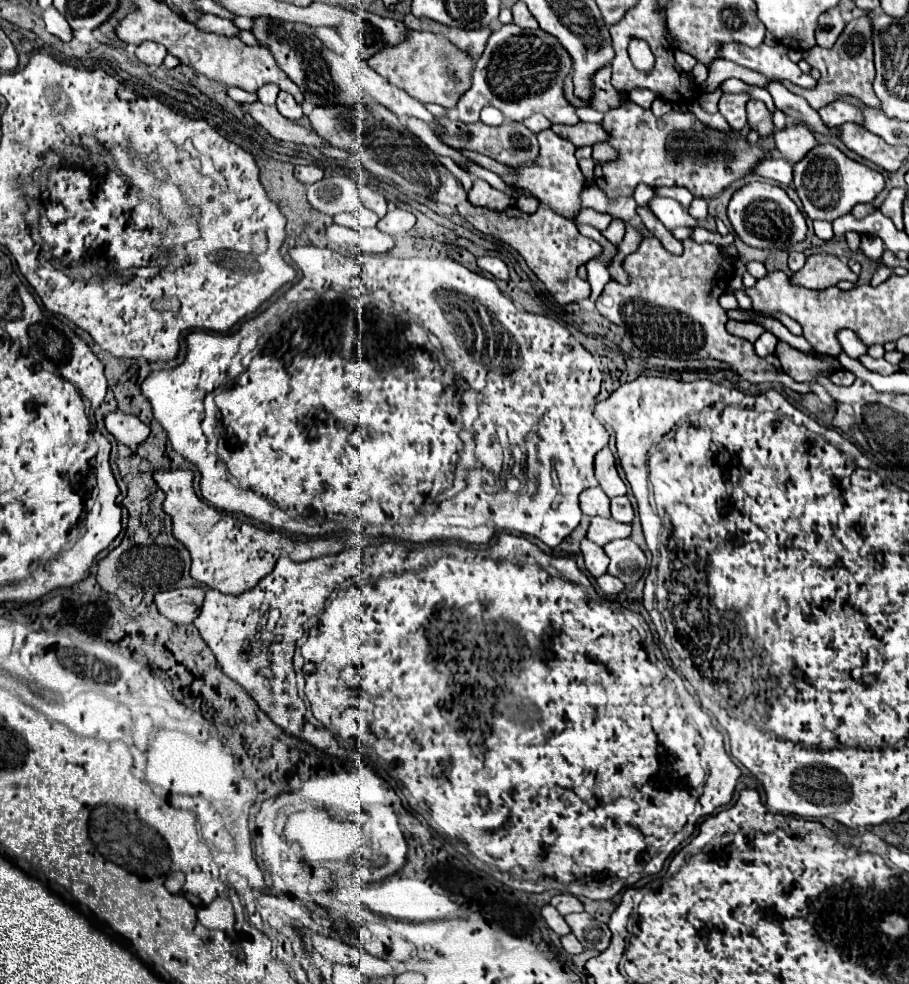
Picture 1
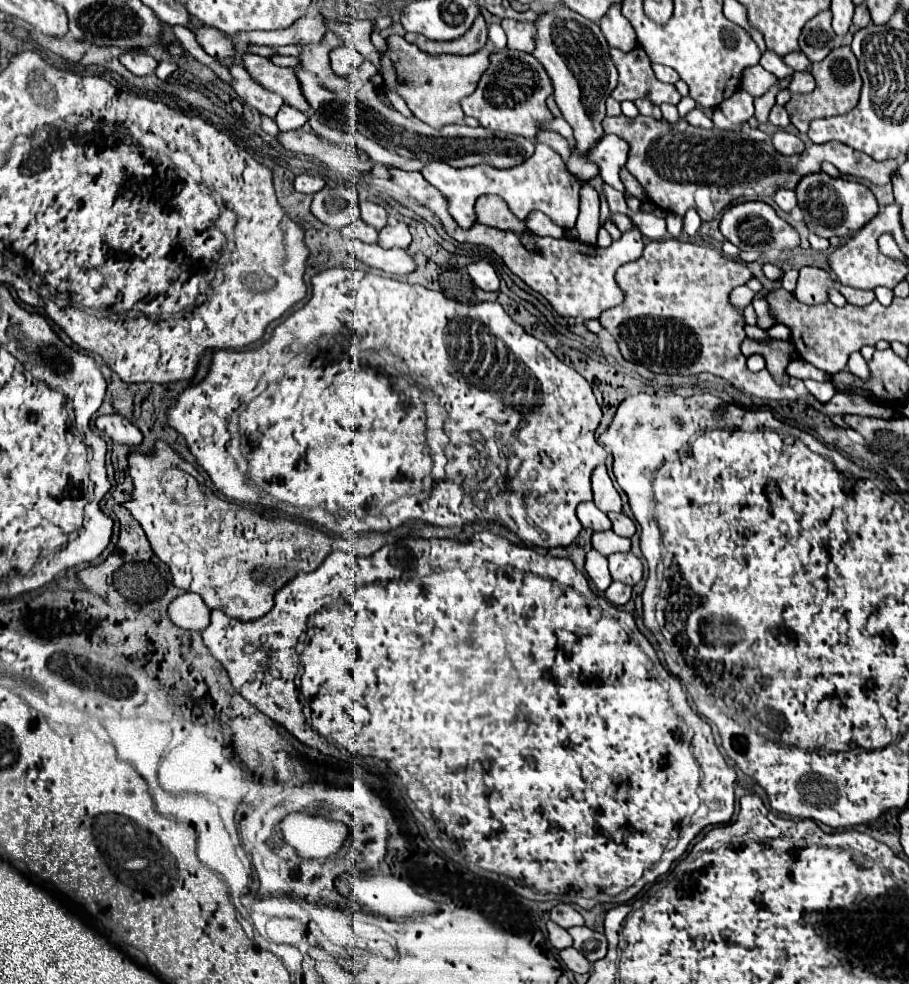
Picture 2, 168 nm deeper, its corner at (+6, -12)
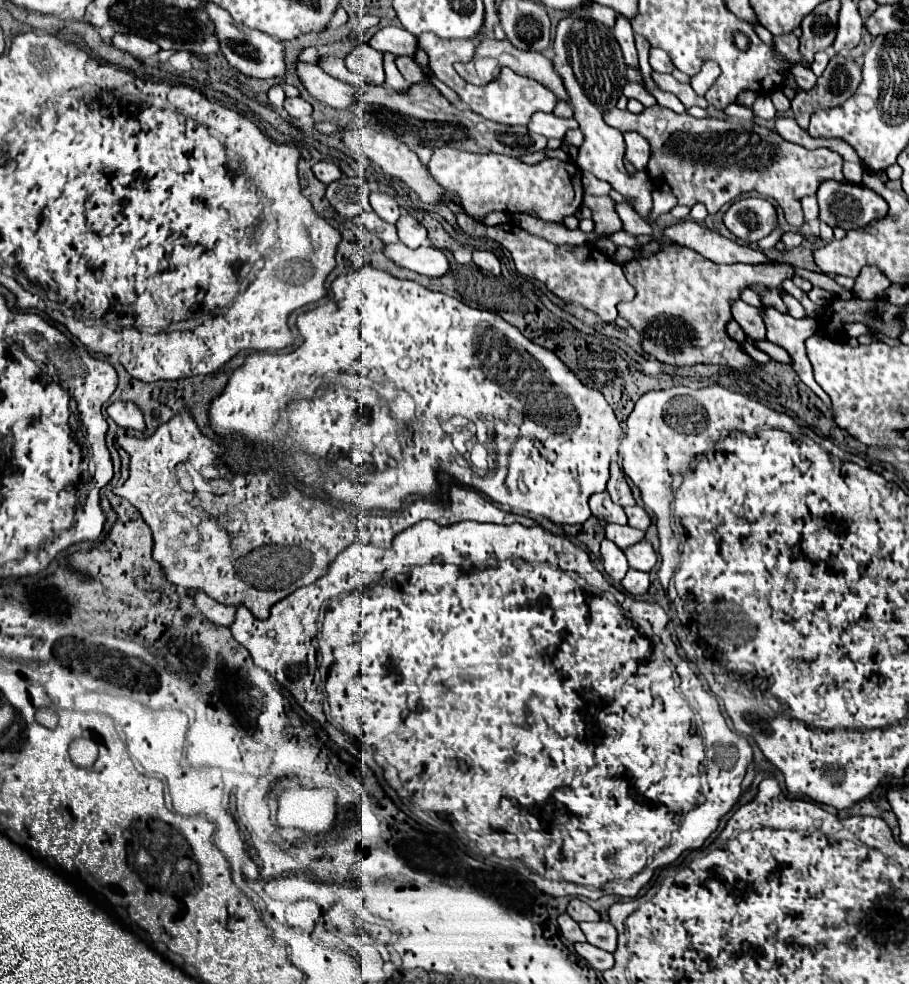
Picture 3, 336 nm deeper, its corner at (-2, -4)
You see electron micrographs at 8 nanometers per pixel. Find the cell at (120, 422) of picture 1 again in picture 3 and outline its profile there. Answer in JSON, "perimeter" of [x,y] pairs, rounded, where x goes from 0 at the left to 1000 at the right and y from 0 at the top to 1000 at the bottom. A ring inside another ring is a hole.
{"perimeter":[[[125,409],[119,413],[119,423],[132,433],[132,435],[143,435],[143,437],[158,437],[158,425],[156,419],[150,411],[145,409]]]}

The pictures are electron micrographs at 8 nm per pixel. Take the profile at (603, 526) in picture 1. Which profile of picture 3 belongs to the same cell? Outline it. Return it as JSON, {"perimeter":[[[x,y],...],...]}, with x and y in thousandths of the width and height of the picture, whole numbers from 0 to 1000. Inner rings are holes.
{"perimeter":[[[669,533],[667,535],[667,547],[673,549],[680,557],[691,557],[695,553],[702,553],[708,549],[706,539],[697,539],[695,535],[682,535],[682,533]]]}

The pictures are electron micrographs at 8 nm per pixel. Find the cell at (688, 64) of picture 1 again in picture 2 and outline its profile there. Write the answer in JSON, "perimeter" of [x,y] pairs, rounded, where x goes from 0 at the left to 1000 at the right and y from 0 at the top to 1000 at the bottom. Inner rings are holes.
{"perimeter":[[[717,65],[717,71],[719,71],[719,77],[722,77],[726,83],[744,85],[744,83],[748,81],[748,79],[746,79],[746,75],[744,75],[739,69],[730,67],[730,65]]]}

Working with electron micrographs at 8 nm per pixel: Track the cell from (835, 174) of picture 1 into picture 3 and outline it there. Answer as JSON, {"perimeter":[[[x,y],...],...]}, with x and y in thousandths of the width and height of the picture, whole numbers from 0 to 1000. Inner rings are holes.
{"perimeter":[[[906,183],[898,195],[900,209],[902,209],[902,224],[909,226],[915,232],[928,232],[928,234],[942,234],[953,228],[957,228],[964,222],[972,222],[977,215],[977,205],[964,197],[961,193],[948,189],[948,187],[937,187],[937,185],[917,185],[917,183]]]}

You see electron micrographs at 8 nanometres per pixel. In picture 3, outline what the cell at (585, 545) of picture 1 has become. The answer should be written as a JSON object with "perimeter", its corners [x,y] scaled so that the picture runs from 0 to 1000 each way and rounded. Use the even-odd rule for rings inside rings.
{"perimeter":[[[662,549],[662,555],[660,555],[660,563],[662,563],[662,569],[664,569],[664,579],[667,583],[682,591],[689,581],[691,581],[691,571],[689,571],[689,565],[684,563],[684,559],[671,551],[671,549]]]}

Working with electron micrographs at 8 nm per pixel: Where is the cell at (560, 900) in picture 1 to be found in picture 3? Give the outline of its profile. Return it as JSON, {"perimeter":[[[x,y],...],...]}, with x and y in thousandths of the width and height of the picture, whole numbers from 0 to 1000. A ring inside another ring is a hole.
{"perimeter":[[[629,913],[625,917],[625,923],[623,927],[634,935],[634,937],[640,937],[640,935],[660,935],[658,927],[653,927],[645,917],[640,917],[638,913]]]}

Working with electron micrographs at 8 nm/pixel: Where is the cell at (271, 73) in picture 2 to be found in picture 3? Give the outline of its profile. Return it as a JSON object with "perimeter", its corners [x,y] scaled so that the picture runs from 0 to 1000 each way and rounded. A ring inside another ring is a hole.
{"perimeter":[[[326,63],[323,69],[326,69],[328,79],[334,85],[334,89],[350,104],[356,104],[370,112],[387,108],[392,104],[389,98],[394,96],[394,91],[387,85],[374,83],[374,81],[361,77],[359,73],[354,73],[350,67],[339,65],[339,63]]]}

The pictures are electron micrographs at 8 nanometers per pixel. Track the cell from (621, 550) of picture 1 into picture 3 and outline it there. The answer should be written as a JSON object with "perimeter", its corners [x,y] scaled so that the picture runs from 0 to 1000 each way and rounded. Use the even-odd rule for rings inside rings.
{"perimeter":[[[706,549],[706,551],[702,551],[702,553],[693,555],[693,557],[689,557],[686,563],[691,567],[693,577],[697,577],[697,579],[715,581],[719,577],[719,573],[722,573],[722,561],[717,559],[715,551],[711,551],[711,549]]]}

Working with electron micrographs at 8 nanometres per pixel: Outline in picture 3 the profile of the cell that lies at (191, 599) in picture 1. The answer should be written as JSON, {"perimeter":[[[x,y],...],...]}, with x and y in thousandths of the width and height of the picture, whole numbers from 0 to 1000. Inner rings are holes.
{"perimeter":[[[216,602],[213,606],[213,616],[235,634],[242,634],[242,636],[253,636],[255,630],[257,630],[257,622],[260,622],[260,616],[246,616],[246,614],[240,614],[235,608],[227,606],[224,602]]]}

